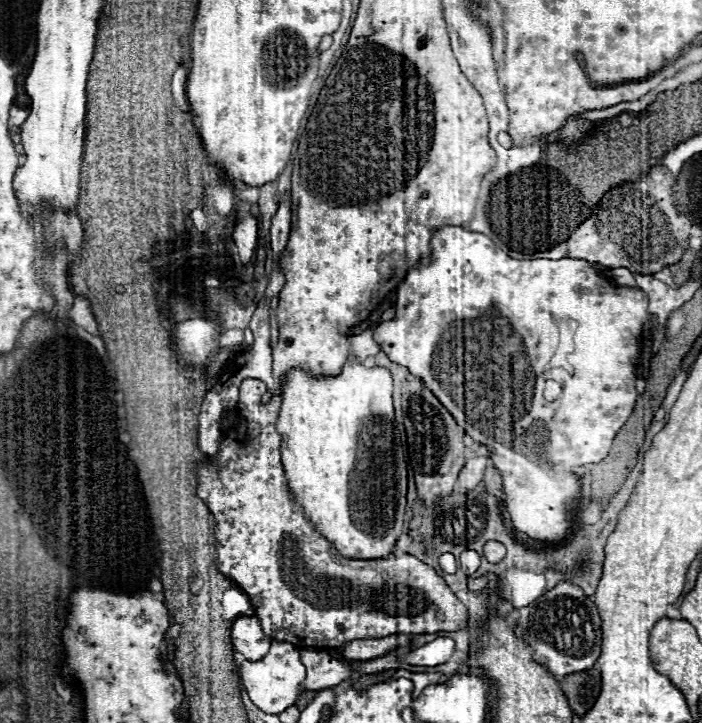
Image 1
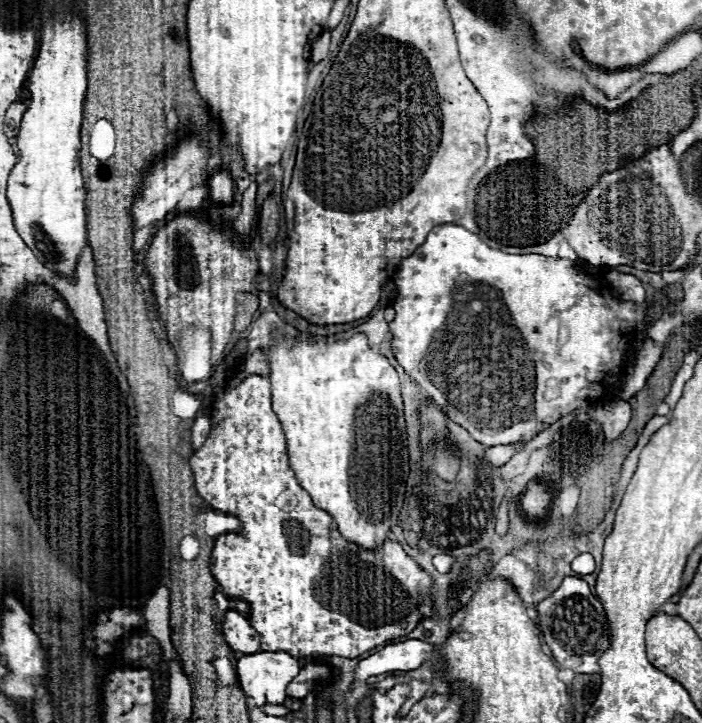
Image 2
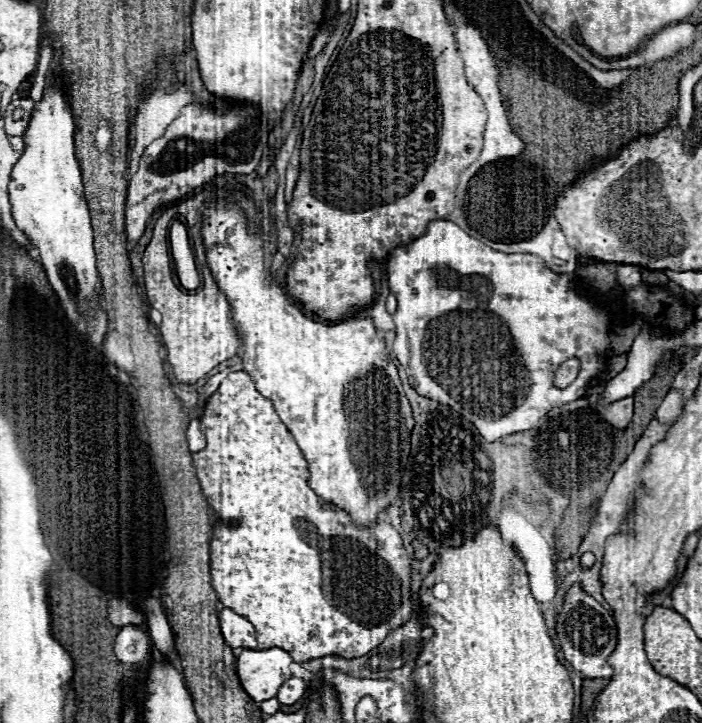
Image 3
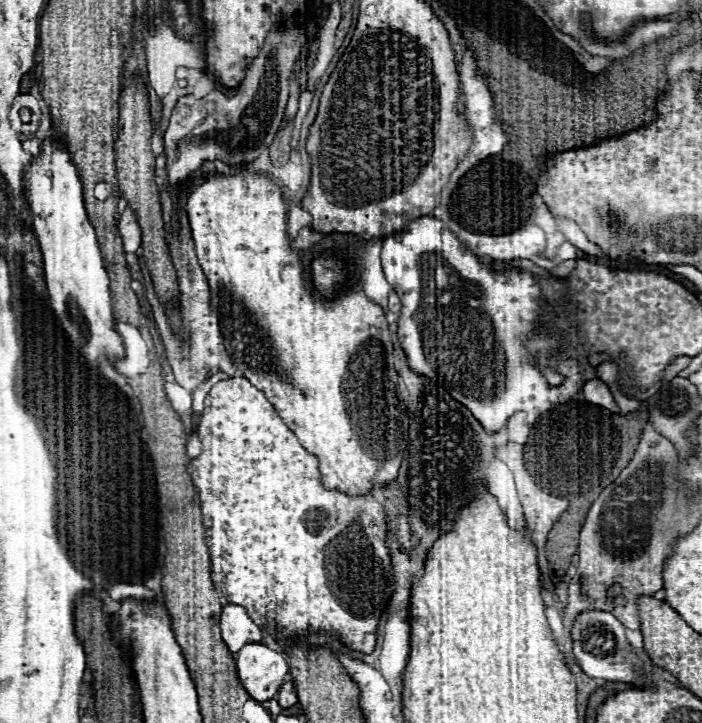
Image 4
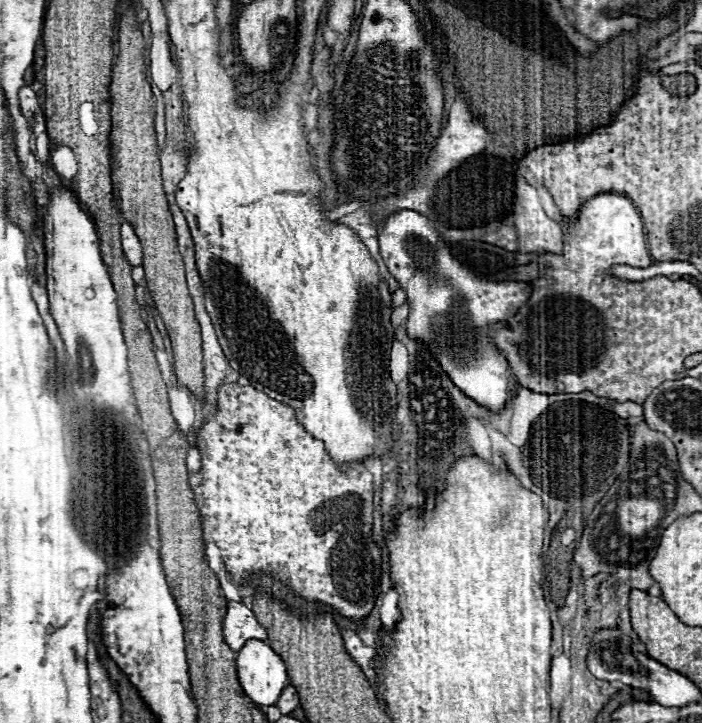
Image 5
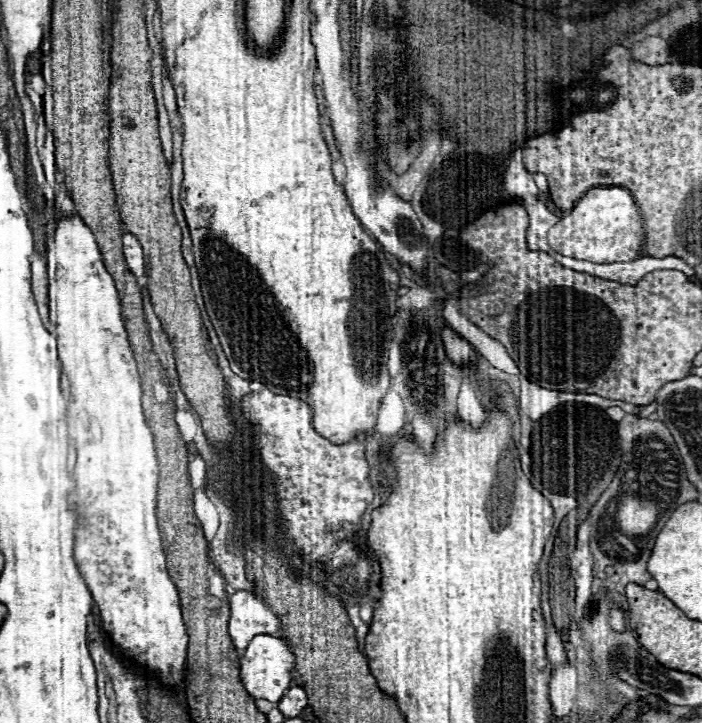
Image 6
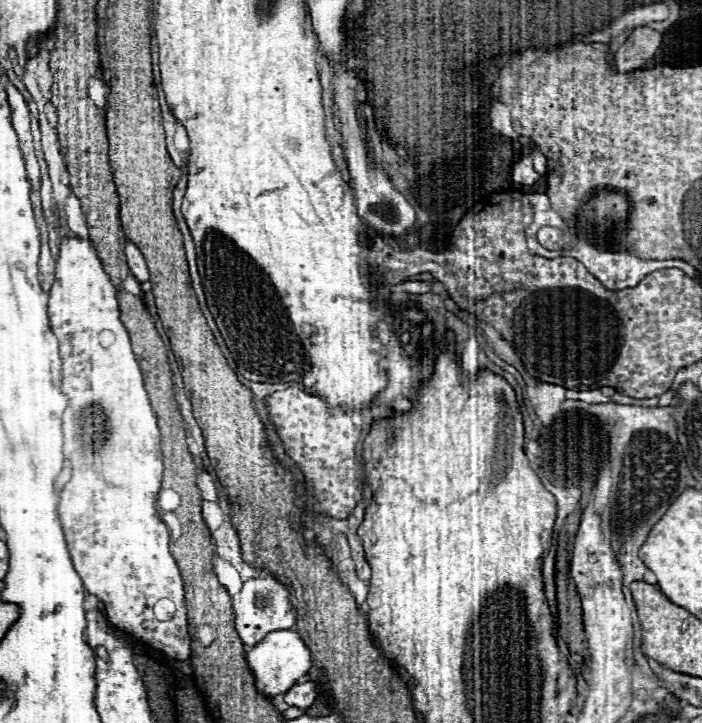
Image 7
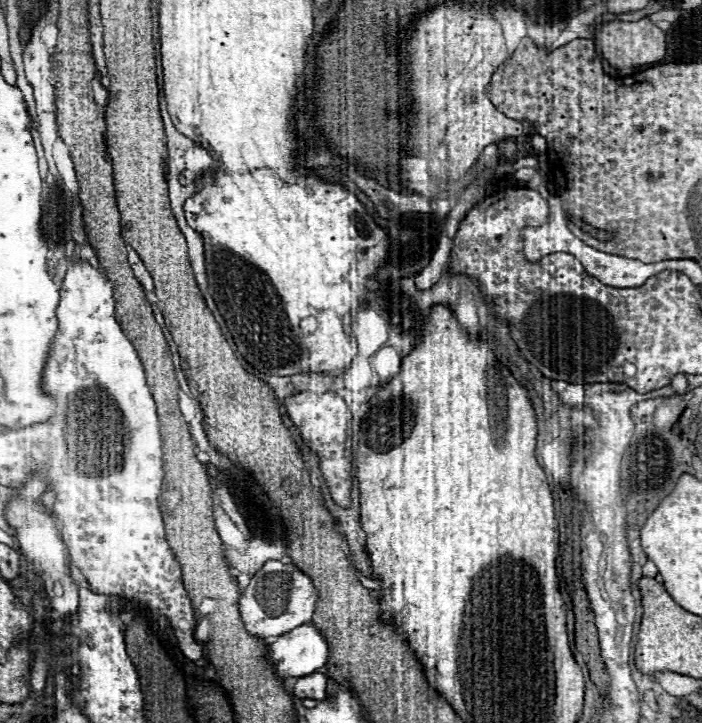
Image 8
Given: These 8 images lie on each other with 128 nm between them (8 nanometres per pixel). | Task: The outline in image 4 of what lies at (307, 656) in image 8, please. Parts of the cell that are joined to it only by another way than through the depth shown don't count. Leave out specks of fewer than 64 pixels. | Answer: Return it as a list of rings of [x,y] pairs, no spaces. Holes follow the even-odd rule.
[[[244,644],[236,654],[236,666],[242,686],[258,702],[272,700],[288,676],[286,656],[264,644]]]

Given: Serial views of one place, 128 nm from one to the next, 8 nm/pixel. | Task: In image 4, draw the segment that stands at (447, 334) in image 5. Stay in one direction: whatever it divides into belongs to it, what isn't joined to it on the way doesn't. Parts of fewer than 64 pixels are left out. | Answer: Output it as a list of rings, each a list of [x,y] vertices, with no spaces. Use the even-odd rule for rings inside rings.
[[[420,216],[408,224],[408,230],[394,232],[382,242],[382,266],[388,282],[394,286],[402,300],[400,320],[398,320],[398,340],[406,352],[408,364],[418,374],[430,380],[440,380],[454,400],[462,402],[486,428],[486,432],[496,432],[506,426],[508,418],[522,410],[528,414],[528,424],[552,408],[554,404],[566,402],[572,394],[582,388],[580,368],[574,362],[560,362],[560,372],[566,374],[566,382],[558,388],[546,386],[540,370],[530,364],[530,354],[526,350],[528,334],[532,332],[536,314],[540,312],[540,286],[530,272],[524,270],[504,270],[496,272],[478,262],[478,258],[444,226],[444,222],[434,216]]]

